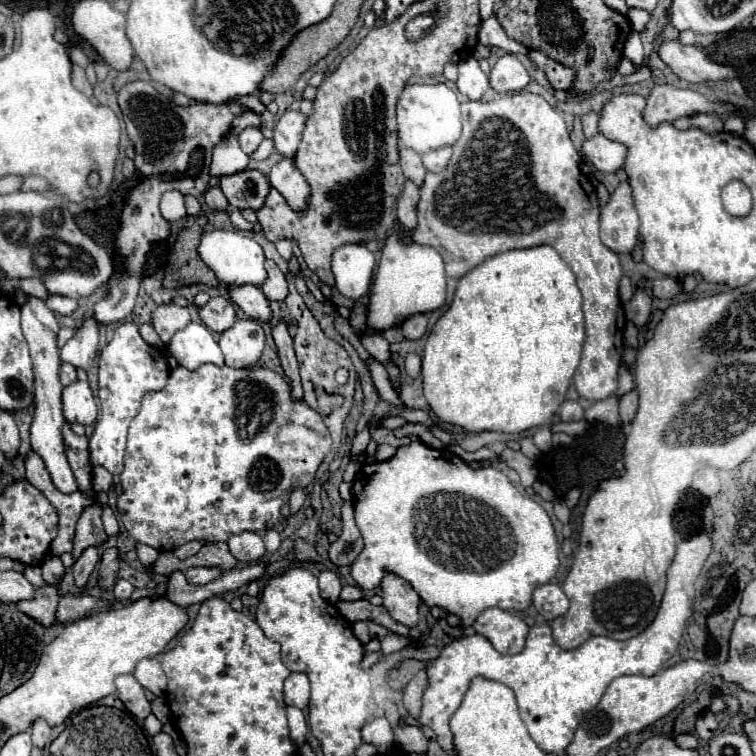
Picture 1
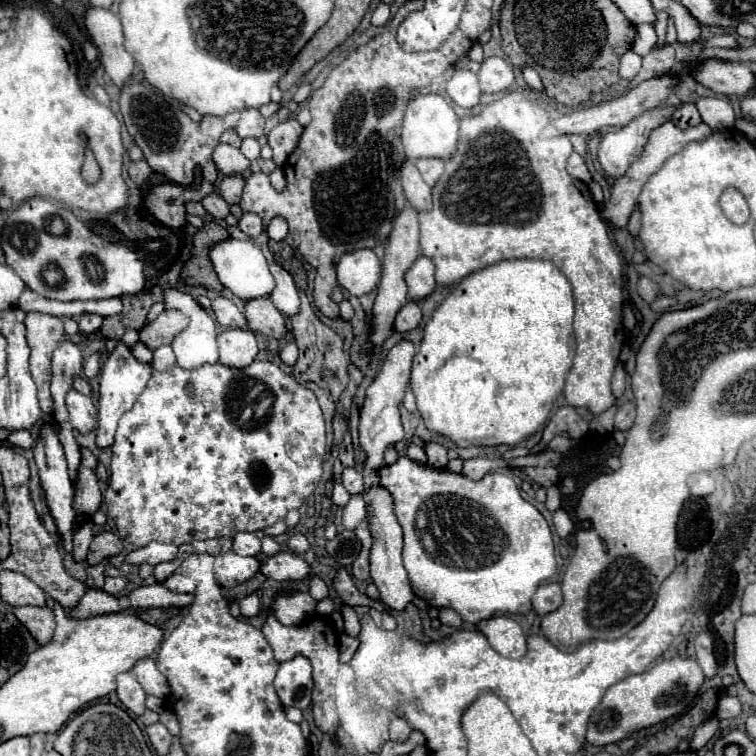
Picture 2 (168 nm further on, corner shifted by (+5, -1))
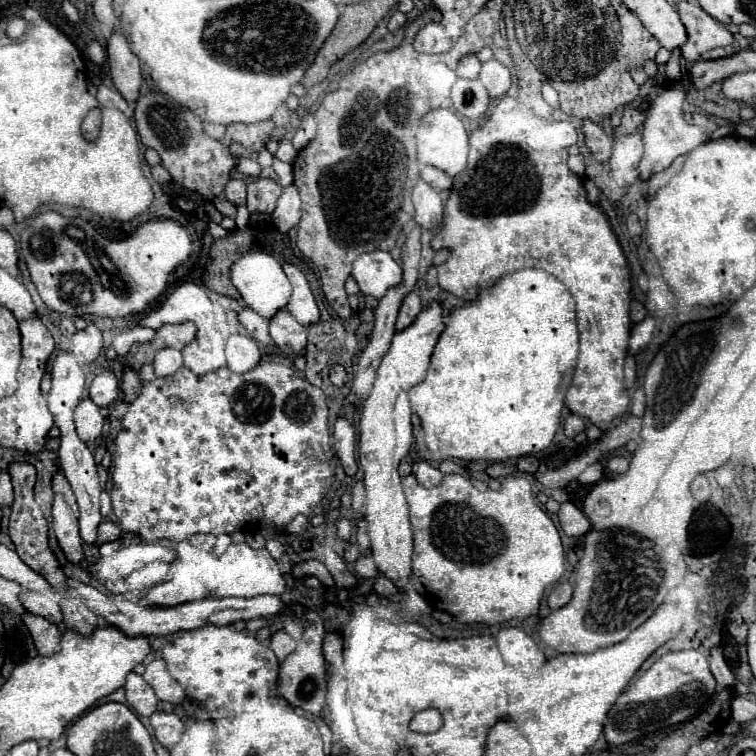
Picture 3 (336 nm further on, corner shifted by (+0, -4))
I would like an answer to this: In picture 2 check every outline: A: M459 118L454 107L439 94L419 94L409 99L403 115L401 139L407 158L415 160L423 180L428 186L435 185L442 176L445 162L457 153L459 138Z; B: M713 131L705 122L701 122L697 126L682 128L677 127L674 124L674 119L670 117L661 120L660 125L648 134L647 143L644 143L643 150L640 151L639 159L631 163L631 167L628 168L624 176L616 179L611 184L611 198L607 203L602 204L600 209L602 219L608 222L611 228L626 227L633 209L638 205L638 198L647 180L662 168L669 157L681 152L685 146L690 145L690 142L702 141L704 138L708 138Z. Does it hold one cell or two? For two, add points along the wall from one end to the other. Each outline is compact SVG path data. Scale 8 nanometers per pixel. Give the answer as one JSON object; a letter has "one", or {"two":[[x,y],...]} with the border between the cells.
{"A":{"two":[[415,160],[421,157],[440,157],[445,161]]},"B":"one"}

